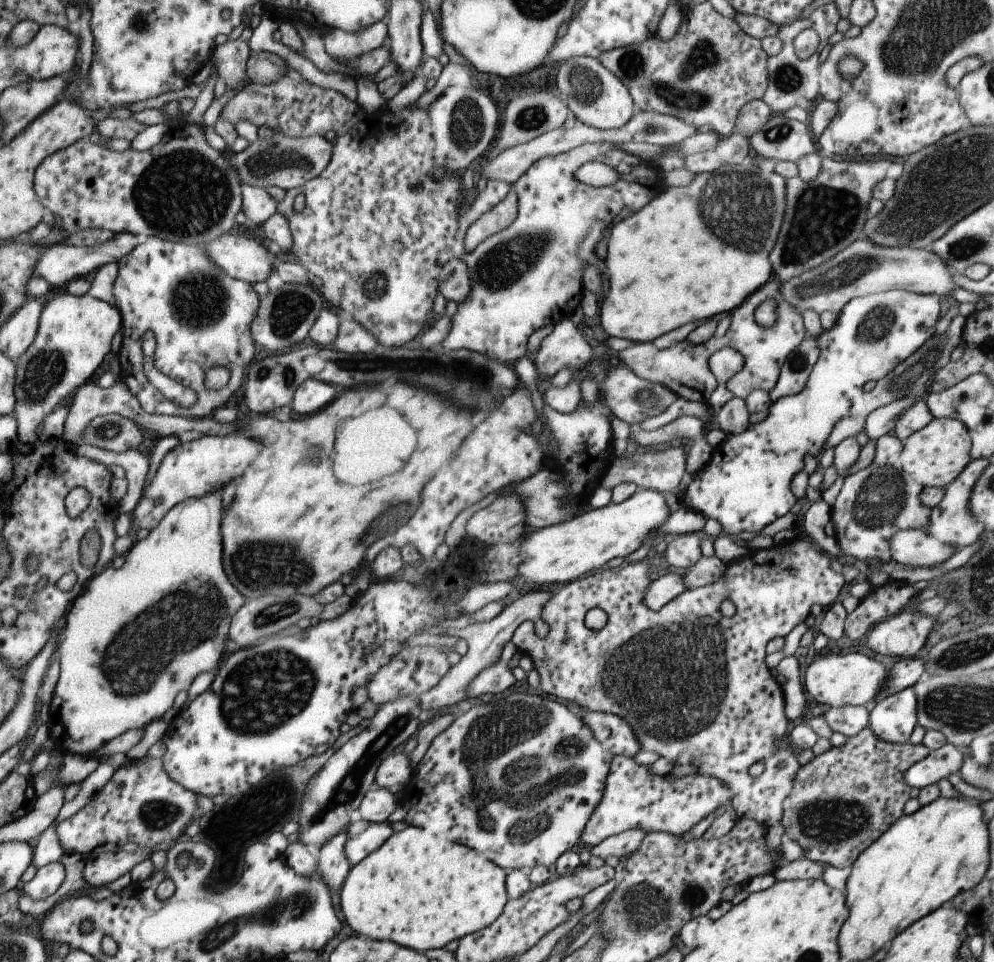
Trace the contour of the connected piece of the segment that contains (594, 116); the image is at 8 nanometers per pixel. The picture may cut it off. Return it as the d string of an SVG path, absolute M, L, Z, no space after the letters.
M571 57L559 62L555 83L577 123L596 129L611 130L625 125L635 110L627 87L593 57Z

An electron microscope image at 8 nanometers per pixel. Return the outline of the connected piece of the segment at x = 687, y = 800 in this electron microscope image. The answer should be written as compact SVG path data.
M613 755L602 799L597 803L595 810L587 820L580 839L587 846L595 846L604 838L629 829L639 829L648 833L649 831L661 831L679 837L685 831L688 831L693 825L703 820L716 809L727 809L731 791L727 785L724 785L718 778L707 776L701 773L684 774L678 777L672 777L669 774L657 775L648 773L647 765L641 765L635 762L633 757L623 755Z

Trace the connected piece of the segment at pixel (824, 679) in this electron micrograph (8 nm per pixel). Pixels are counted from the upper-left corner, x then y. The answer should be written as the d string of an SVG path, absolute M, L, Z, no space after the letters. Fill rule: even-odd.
M828 647L819 652L807 665L802 687L816 703L827 704L831 707L845 705L869 707L872 698L882 689L882 684L886 681L886 670L881 663L859 652L840 654L836 649L833 650L833 647Z

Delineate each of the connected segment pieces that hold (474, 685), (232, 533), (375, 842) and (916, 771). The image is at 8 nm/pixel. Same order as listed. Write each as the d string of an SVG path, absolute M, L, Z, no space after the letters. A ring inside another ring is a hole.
M512 642L505 643L499 660L479 672L466 688L468 697L471 696L476 701L476 696L479 693L489 693L493 696L497 692L501 693L503 690L507 690L515 682L511 675L512 670L507 668L507 662L509 662L516 650L517 648Z
M96 382L81 385L68 407L69 414L64 423L62 438L72 446L83 444L86 426L95 417L109 413L130 418L139 426L157 432L162 437L175 435L181 443L204 436L225 436L231 433L243 433L263 441L263 454L243 472L243 476L235 478L235 496L222 520L227 574L231 574L233 582L245 596L291 596L295 592L313 596L325 586L341 580L343 574L357 570L365 562L365 552L373 542L377 542L381 536L395 534L399 527L413 518L419 510L421 495L427 484L454 460L463 441L475 428L473 414L459 406L451 406L443 394L397 383L389 388L377 384L342 390L335 402L323 408L319 414L295 416L287 422L279 420L274 414L254 414L245 421L234 423L219 423L212 416L190 419L149 414L125 382L108 389L100 387ZM383 404L399 410L419 430L419 444L413 460L405 470L375 484L353 488L339 482L333 476L337 426L345 418L359 416L369 408ZM275 546L289 546L293 556L285 552L273 552Z
M358 817L347 828L347 832L346 851L352 866L379 850L395 834L388 821L376 823Z
M945 743L938 749L929 751L919 762L912 764L904 773L903 780L913 788L921 790L946 779L949 774L958 772L962 765L962 754L952 744Z

